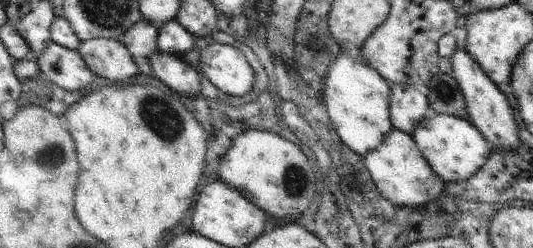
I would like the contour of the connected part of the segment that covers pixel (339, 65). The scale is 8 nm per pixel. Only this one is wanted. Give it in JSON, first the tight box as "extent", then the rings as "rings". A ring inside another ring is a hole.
{"extent":[324,51,393,157],"rings":[[[341,51],[329,65],[325,76],[324,102],[337,135],[347,147],[365,157],[377,149],[385,137],[393,131],[390,118],[391,83],[365,63],[359,56],[346,55]]]}

